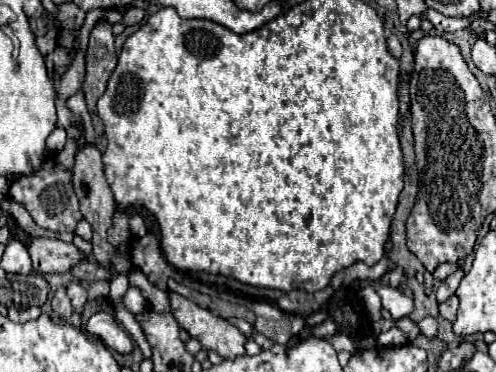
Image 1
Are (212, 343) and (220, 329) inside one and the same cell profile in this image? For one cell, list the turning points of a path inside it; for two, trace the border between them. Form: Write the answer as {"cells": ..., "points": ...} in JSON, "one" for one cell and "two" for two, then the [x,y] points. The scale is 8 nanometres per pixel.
{"cells":"one","points":[[216,336]]}

